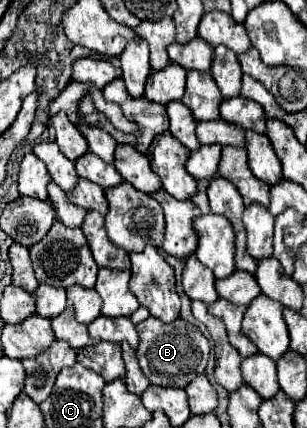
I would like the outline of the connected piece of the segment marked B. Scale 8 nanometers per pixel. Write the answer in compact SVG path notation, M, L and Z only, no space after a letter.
M148 317L146 321L136 325L140 345L136 349L140 369L144 371L146 379L154 385L160 387L186 387L194 377L202 375L208 363L208 353L210 353L210 343L208 339L190 323L184 319L172 321L172 323L162 323L156 317Z

